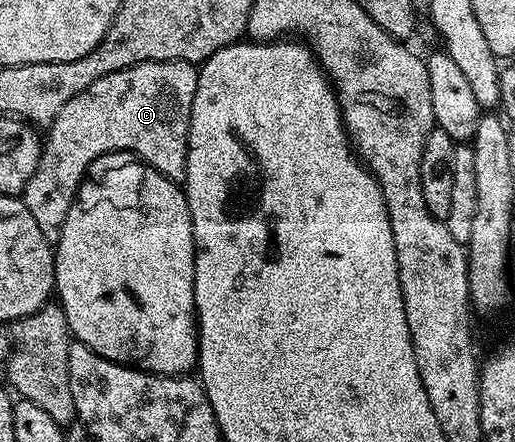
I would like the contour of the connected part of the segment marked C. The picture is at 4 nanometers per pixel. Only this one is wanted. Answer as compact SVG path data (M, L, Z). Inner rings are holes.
M184 60L145 62L97 78L89 90L77 94L49 125L43 153L21 199L45 238L55 242L87 169L107 152L134 152L144 164L176 182L187 178L187 135L199 68Z

